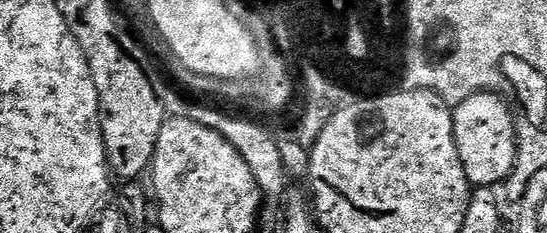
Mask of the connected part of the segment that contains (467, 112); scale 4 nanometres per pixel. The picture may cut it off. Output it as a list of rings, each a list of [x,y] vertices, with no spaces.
[[[495,91],[475,92],[461,104],[455,105],[452,113],[458,158],[462,162],[462,170],[466,170],[469,185],[476,188],[495,189],[496,184],[503,185],[515,170],[517,117],[500,96]]]

